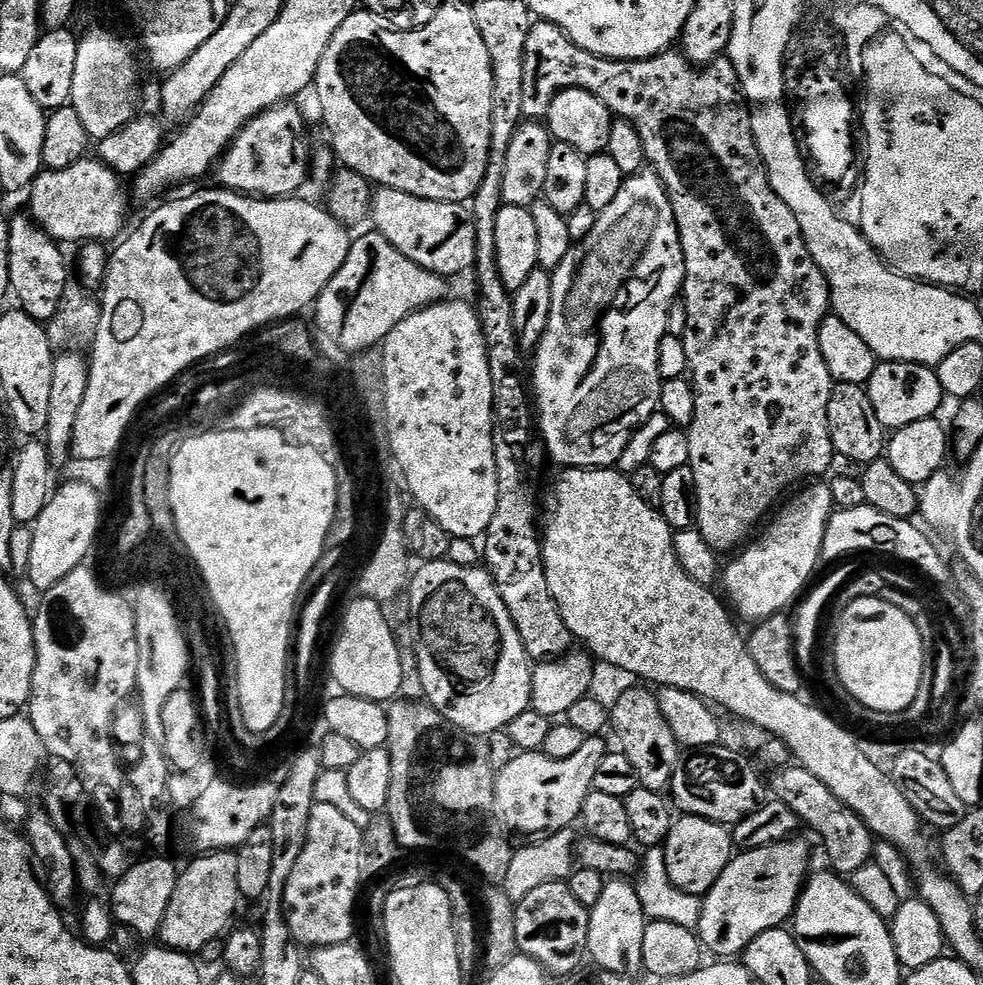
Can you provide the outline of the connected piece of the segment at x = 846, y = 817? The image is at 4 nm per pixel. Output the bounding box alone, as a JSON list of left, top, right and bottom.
[770,764,874,878]

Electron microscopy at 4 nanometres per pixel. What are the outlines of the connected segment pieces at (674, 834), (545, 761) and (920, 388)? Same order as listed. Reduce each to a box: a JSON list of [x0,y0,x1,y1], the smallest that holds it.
[[662,815,733,898],[492,736,606,836],[866,360,946,430]]

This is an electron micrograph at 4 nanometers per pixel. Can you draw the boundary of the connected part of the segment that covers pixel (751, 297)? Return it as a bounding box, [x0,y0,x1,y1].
[522,20,834,554]

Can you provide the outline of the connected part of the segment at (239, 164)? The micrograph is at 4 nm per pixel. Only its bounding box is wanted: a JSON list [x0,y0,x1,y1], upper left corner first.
[215,102,310,198]

